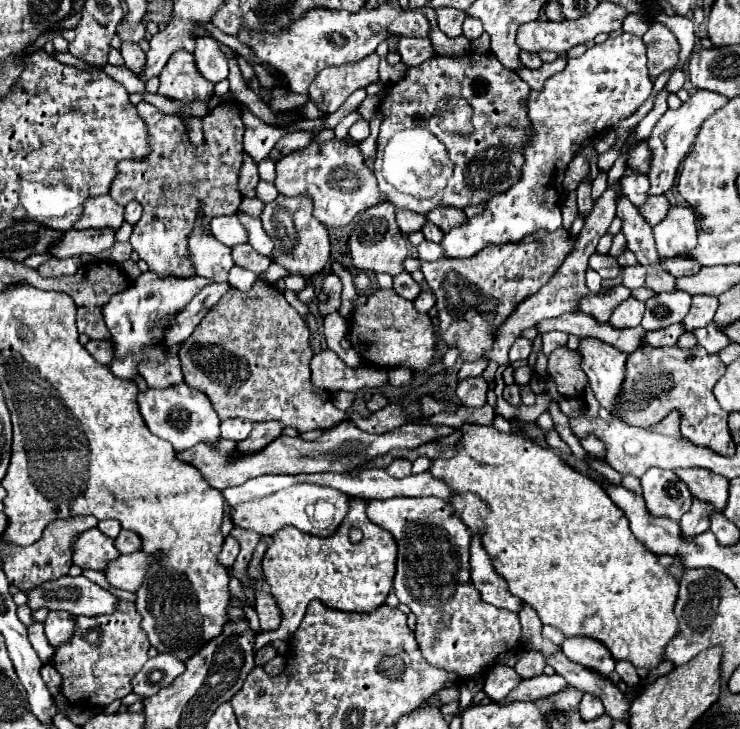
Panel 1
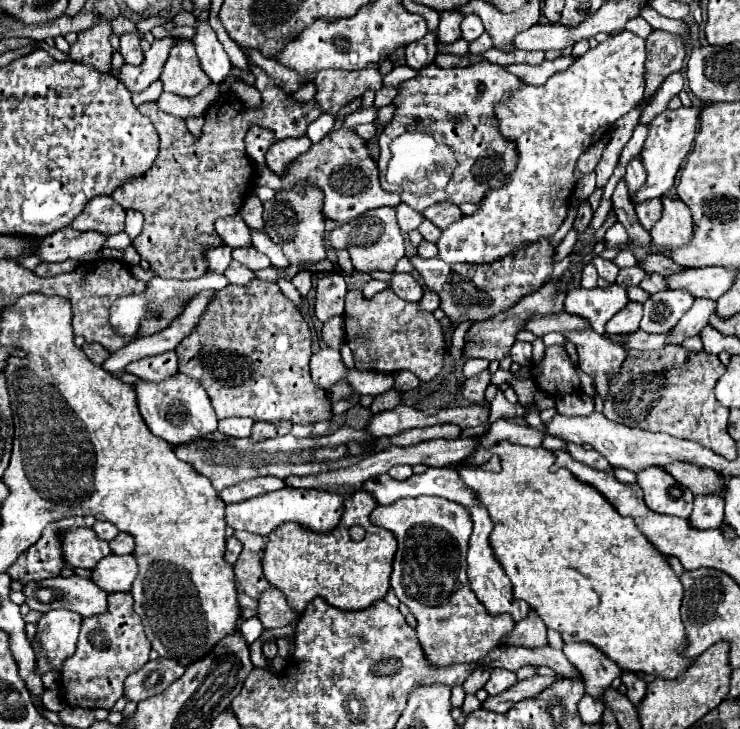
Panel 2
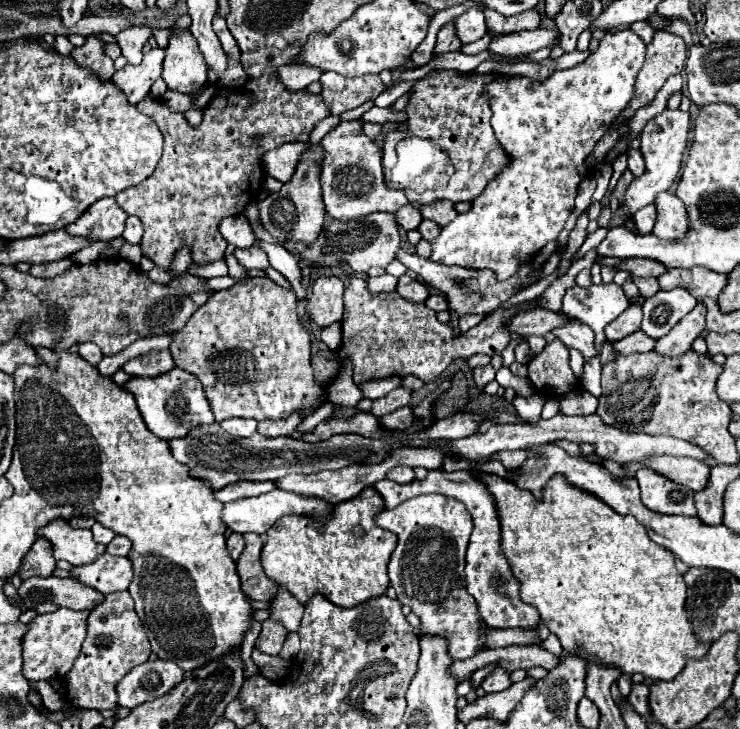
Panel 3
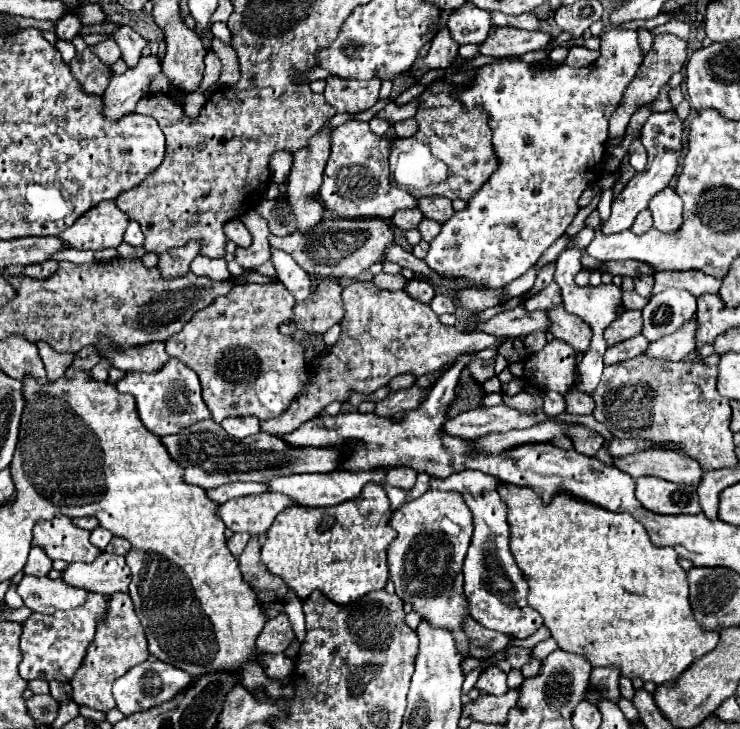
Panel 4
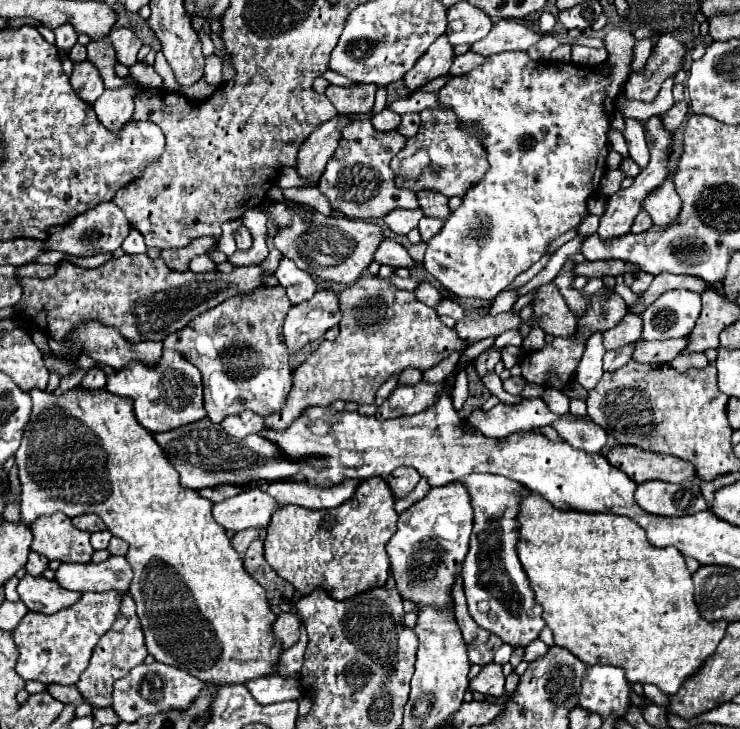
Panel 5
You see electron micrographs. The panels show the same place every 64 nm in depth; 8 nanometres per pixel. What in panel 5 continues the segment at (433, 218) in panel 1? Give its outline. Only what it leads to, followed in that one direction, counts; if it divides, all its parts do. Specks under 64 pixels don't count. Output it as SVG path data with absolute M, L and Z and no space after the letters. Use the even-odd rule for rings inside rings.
M416 192L420 208L426 216L434 216L434 218L442 218L446 220L450 216L450 208L448 208L448 198L440 196L440 192Z

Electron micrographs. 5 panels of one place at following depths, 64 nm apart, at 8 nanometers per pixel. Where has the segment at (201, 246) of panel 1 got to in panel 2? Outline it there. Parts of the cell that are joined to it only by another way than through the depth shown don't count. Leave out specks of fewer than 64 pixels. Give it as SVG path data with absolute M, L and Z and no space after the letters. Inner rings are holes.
M230 246L212 248L212 250L206 252L206 260L208 260L208 272L224 274L228 264L232 262L232 248Z

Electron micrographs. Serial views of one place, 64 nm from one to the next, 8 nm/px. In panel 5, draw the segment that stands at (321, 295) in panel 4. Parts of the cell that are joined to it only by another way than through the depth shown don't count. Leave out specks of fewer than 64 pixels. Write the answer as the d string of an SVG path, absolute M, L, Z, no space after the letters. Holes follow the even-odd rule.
M332 290L316 292L312 300L292 306L284 322L284 342L290 350L290 356L296 356L308 342L322 338L326 330L338 322L338 296Z

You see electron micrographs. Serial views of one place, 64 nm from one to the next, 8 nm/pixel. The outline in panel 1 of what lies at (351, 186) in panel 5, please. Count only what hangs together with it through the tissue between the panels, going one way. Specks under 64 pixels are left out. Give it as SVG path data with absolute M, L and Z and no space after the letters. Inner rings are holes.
M326 140L326 142L312 142L308 148L298 150L294 154L288 154L276 164L276 190L284 196L308 196L314 200L314 216L328 228L338 228L346 226L352 222L352 218L366 210L372 208L380 202L386 202L386 196L378 190L374 170L366 164L366 158L360 152L358 142L344 144L344 140Z

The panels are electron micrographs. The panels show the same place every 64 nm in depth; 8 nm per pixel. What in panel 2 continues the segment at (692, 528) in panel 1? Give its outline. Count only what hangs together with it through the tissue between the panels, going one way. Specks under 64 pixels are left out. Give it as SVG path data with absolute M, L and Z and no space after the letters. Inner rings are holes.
M708 494L694 498L694 512L688 518L694 528L720 528L724 522L724 496Z

